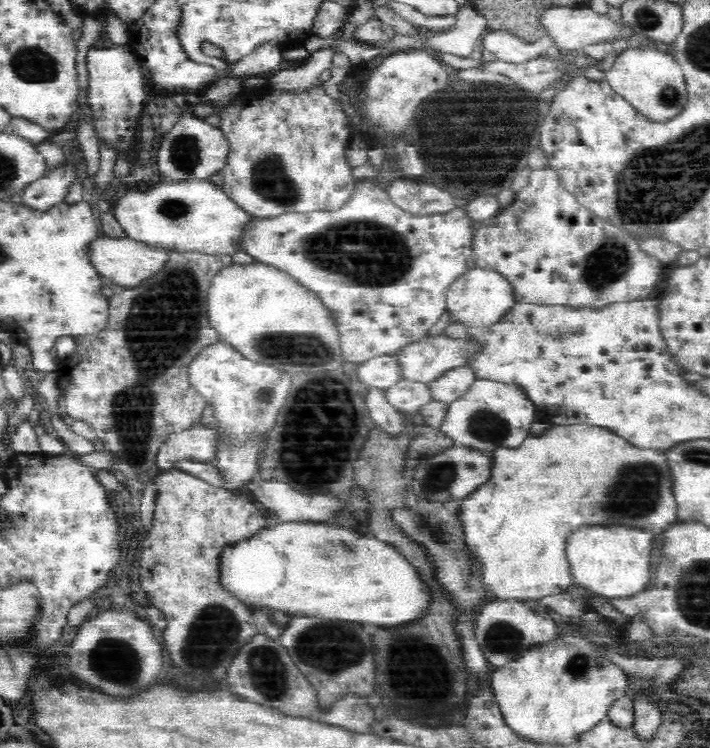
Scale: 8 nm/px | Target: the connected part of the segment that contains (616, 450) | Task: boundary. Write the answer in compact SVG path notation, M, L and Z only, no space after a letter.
M575 424L570 426L552 425L540 436L529 436L526 442L522 441L516 448L498 448L492 454L496 459L494 474L490 482L480 486L473 493L460 501L462 507L462 520L465 524L466 543L474 549L476 555L484 561L484 581L490 585L490 595L498 599L528 600L534 603L544 596L566 593L574 583L571 573L571 564L566 555L566 546L571 534L578 531L582 526L597 525L610 526L622 524L623 526L638 528L653 528L653 530L666 530L672 524L677 523L677 502L674 496L674 471L668 459L668 450L658 447L641 447L616 434L610 429L599 426L588 426L586 424Z

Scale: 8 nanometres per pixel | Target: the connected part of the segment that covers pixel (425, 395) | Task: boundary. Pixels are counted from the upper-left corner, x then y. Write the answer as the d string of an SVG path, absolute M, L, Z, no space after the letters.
M405 379L386 391L388 401L405 414L417 413L426 403L434 401L428 383Z

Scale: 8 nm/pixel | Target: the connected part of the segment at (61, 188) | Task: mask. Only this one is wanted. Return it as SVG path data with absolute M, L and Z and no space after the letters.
M70 163L48 171L20 192L23 204L39 211L46 210L53 204L64 200L68 186L78 177L73 164L70 165Z

